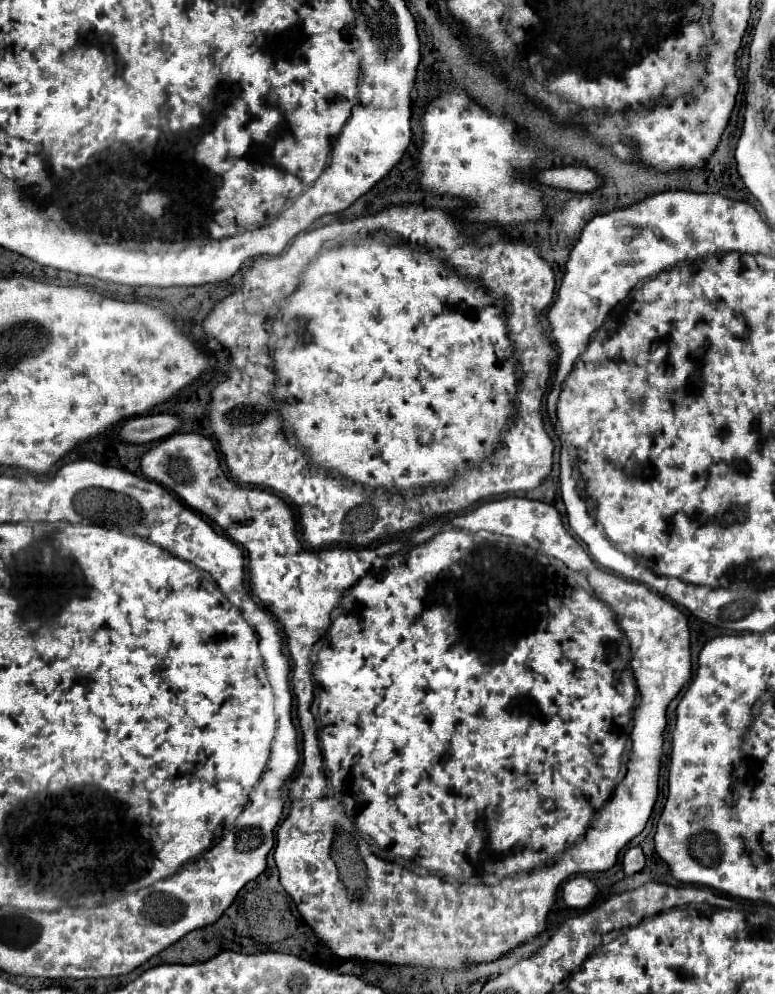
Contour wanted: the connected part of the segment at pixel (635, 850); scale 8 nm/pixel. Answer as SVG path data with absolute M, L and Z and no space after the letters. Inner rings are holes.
M630 847L624 853L624 873L626 875L634 875L638 871L642 871L644 867L644 853L640 847Z

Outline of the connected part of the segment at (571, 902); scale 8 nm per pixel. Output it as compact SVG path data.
M577 875L562 885L562 899L572 909L584 909L596 895L596 885L585 875Z

